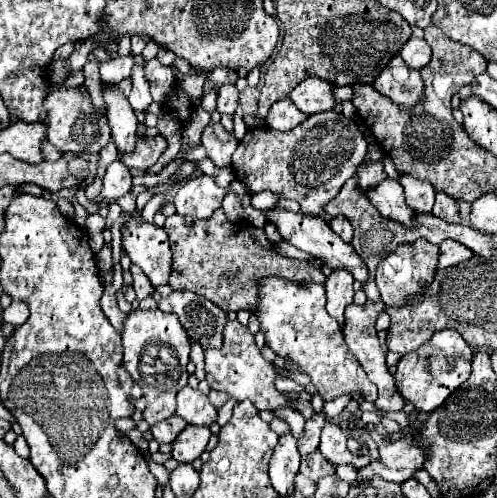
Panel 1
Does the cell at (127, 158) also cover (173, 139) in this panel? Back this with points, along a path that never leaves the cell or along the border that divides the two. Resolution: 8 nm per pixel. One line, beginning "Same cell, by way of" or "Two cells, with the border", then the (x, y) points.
Two cells, with the border (146, 171), (157, 163), (168, 147), (167, 140), (159, 134)

